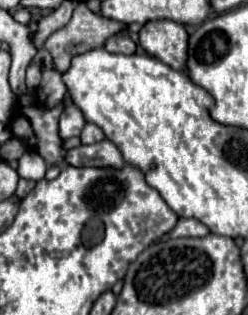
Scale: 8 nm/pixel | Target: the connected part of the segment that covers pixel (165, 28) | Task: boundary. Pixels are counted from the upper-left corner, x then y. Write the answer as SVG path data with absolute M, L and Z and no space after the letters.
M151 20L139 30L139 44L147 54L157 56L173 70L185 70L187 38L183 24L173 20Z

